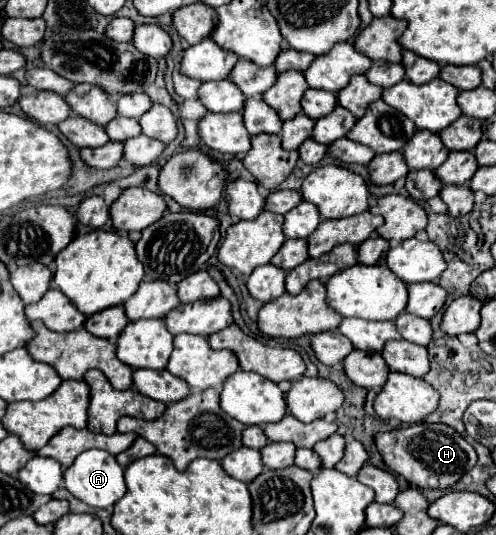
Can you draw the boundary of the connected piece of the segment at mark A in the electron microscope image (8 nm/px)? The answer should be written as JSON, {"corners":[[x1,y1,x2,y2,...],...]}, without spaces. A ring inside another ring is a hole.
{"corners":[[86,450,74,460,70,468,64,470,66,488,84,504,94,508,110,508,126,494,124,468,116,462,116,458,106,450]]}

